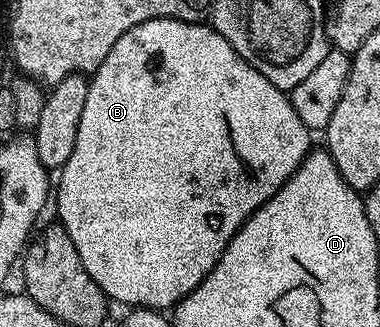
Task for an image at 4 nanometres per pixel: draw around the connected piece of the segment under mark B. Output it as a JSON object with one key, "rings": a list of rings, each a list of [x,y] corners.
{"rings":[[[154,17],[121,35],[117,43],[113,43],[113,51],[105,55],[101,67],[89,77],[91,86],[89,96],[85,99],[85,111],[81,111],[81,123],[77,127],[77,143],[73,143],[73,155],[58,170],[56,195],[58,224],[65,227],[69,239],[73,239],[73,247],[77,247],[77,255],[81,255],[81,263],[85,263],[85,271],[101,287],[101,291],[112,302],[120,301],[123,307],[141,309],[174,310],[179,302],[184,301],[213,271],[213,267],[221,259],[229,239],[275,192],[298,171],[303,160],[313,148],[312,130],[301,123],[297,111],[293,111],[291,98],[284,90],[273,87],[261,71],[257,71],[231,44],[222,37],[210,24],[198,21],[178,21]]]}

